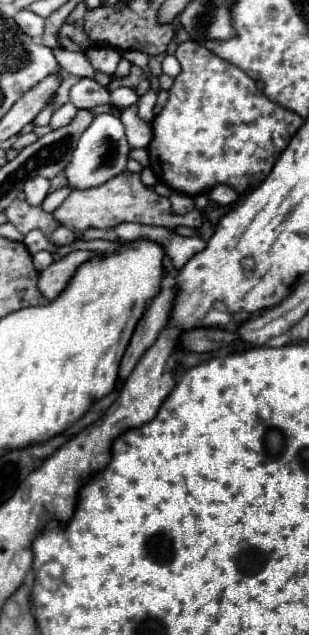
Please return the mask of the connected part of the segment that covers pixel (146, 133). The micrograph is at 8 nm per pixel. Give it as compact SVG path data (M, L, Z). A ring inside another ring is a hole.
M132 104L126 110L122 110L122 124L126 126L128 144L132 148L148 148L152 140L152 126L140 120L136 112L138 112L138 104Z

